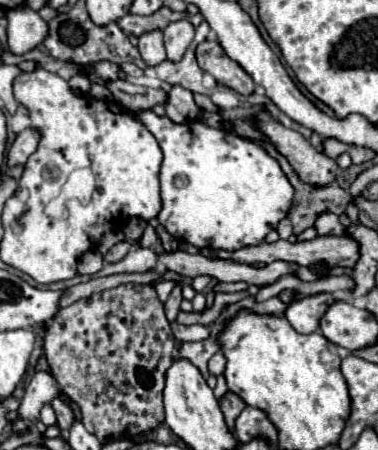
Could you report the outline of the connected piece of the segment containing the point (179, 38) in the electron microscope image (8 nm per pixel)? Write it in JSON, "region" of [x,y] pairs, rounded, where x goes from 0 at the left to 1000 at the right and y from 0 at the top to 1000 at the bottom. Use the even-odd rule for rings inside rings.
{"region":[[[497,44],[450,49],[434,62],[434,102],[439,102],[444,133],[455,133],[455,138],[476,133],[487,124],[492,107],[503,102],[508,84],[513,84],[513,58]]]}

